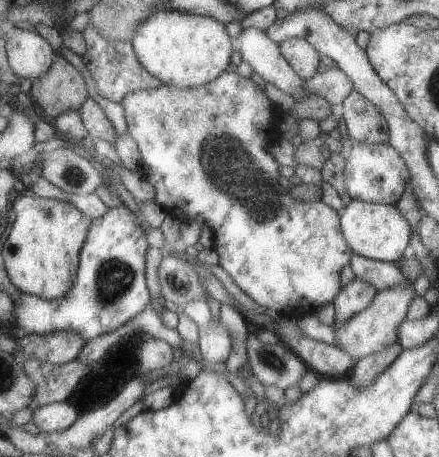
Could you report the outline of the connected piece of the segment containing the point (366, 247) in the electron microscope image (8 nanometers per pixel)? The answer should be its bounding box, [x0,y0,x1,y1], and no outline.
[340,200,413,263]

